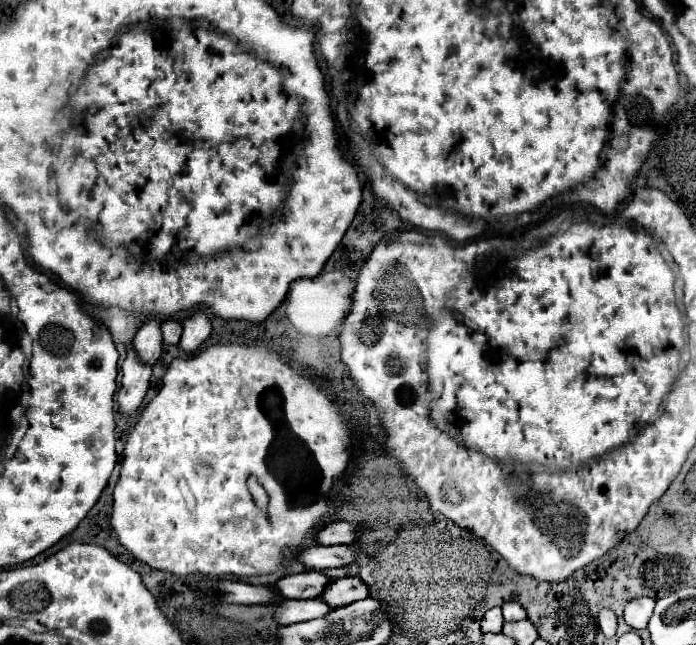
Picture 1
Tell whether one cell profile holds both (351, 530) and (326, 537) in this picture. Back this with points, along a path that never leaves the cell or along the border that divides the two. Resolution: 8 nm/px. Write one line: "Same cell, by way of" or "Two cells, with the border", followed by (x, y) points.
Same cell, by way of (340, 535)

